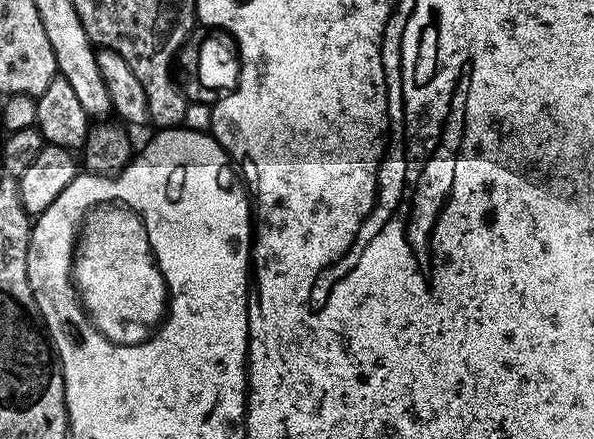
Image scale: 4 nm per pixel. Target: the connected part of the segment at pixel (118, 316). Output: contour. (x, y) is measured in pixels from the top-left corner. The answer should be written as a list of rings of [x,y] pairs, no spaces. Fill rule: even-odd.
[[[105,204],[86,217],[73,255],[73,284],[93,327],[120,346],[145,341],[161,325],[169,289],[157,266],[141,217],[120,204]]]

